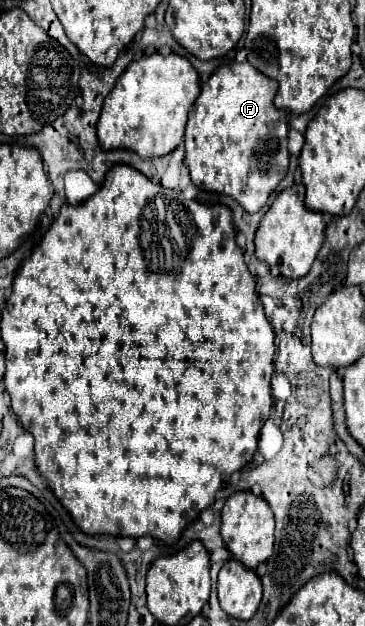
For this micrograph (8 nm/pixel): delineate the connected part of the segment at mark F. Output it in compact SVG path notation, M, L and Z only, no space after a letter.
M248 61L230 63L218 67L210 79L202 85L198 99L192 105L186 123L186 165L190 169L192 183L206 191L216 191L234 197L248 213L256 213L264 207L270 193L278 187L288 171L288 119L286 111L274 107L272 99L276 95L278 85L256 71Z

